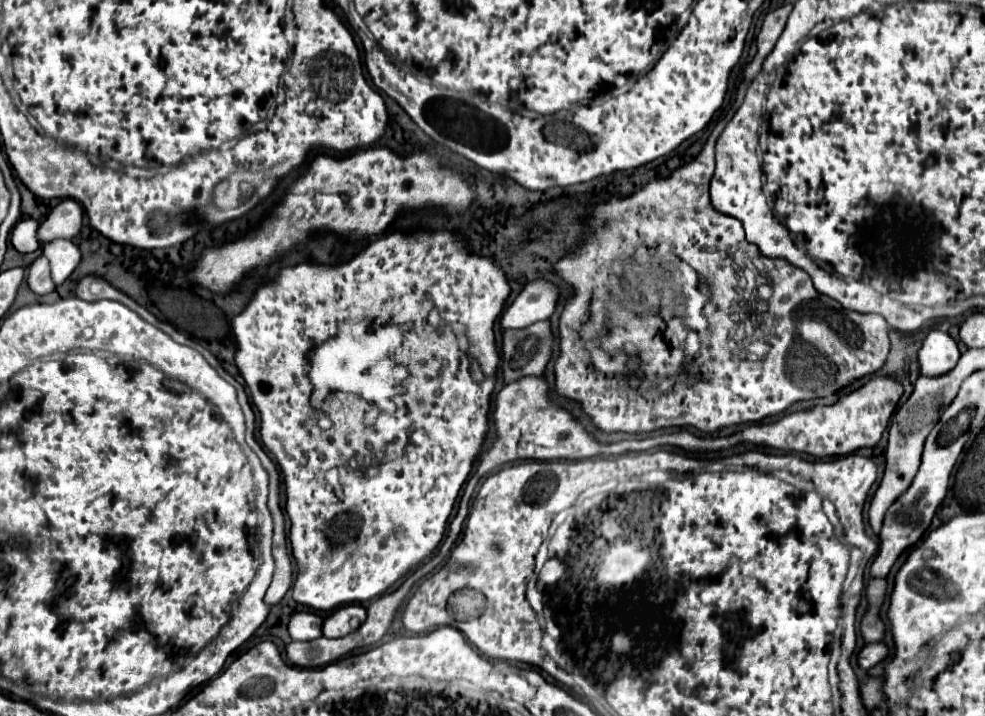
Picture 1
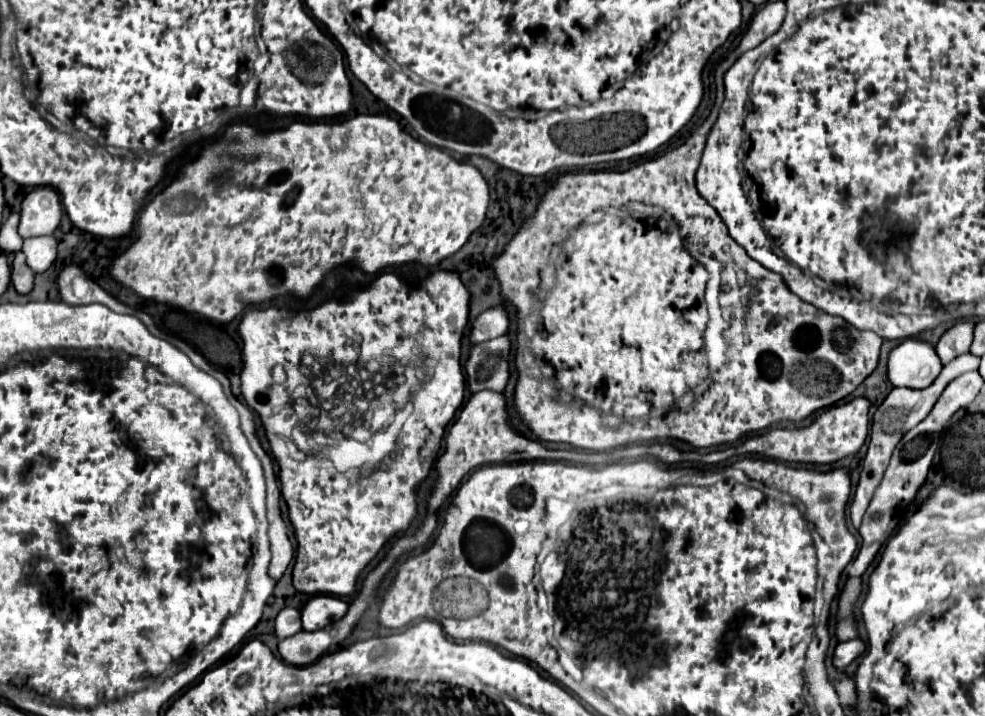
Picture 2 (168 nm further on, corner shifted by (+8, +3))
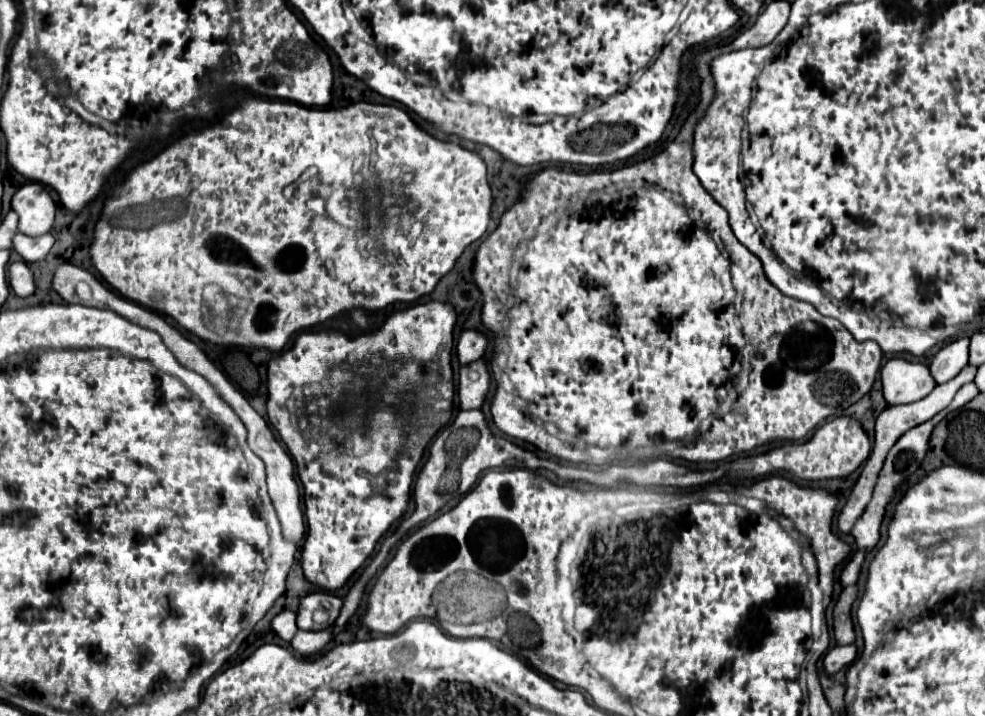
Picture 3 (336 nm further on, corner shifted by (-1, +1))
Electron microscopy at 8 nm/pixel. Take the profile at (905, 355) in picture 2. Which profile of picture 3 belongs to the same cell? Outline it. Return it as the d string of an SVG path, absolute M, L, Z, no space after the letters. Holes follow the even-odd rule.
M891 358L881 370L881 382L887 404L917 402L937 386L927 364L907 358Z

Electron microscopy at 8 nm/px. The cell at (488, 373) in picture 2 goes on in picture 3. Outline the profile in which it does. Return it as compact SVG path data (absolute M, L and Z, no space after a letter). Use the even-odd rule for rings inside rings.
M479 358L459 370L459 402L463 410L481 408L491 388L489 360Z

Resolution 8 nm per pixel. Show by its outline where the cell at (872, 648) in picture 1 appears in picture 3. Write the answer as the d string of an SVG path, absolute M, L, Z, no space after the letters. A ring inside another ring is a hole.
M849 644L849 646L835 646L833 650L829 650L825 654L825 660L823 660L823 666L829 674L835 674L839 672L841 668L849 666L853 660L857 658L857 648L855 644Z

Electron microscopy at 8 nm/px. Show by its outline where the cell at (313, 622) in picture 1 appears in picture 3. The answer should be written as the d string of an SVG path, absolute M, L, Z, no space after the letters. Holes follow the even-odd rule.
M285 610L285 612L277 614L277 616L273 618L271 626L273 626L273 630L275 630L285 642L291 642L293 636L295 636L295 632L299 632L299 628L297 628L297 614L295 614L293 610Z

